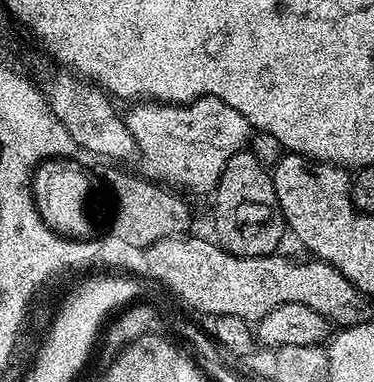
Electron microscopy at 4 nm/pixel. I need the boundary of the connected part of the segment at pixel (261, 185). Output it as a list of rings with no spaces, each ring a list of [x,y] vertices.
[[[250,149],[233,153],[216,185],[215,198],[215,235],[220,247],[243,259],[258,255],[270,255],[280,250],[279,242],[285,236],[283,214],[273,189],[271,171],[263,167]]]

